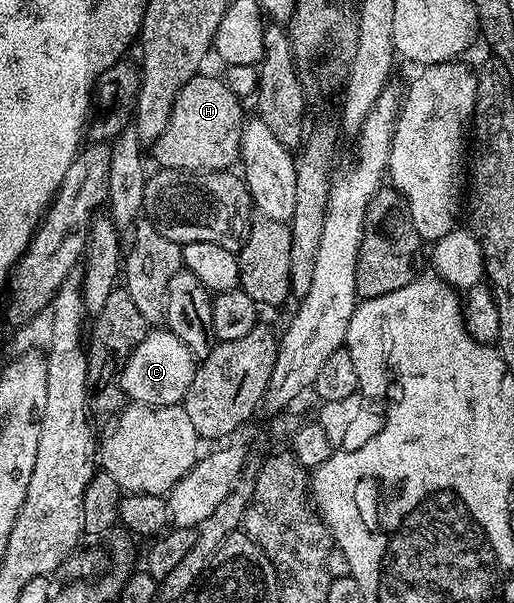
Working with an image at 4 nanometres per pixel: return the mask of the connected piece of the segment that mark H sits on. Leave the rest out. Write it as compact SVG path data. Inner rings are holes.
M192 76L179 90L173 103L167 130L151 145L161 170L187 172L223 172L232 169L241 158L241 104L232 87L222 77Z

